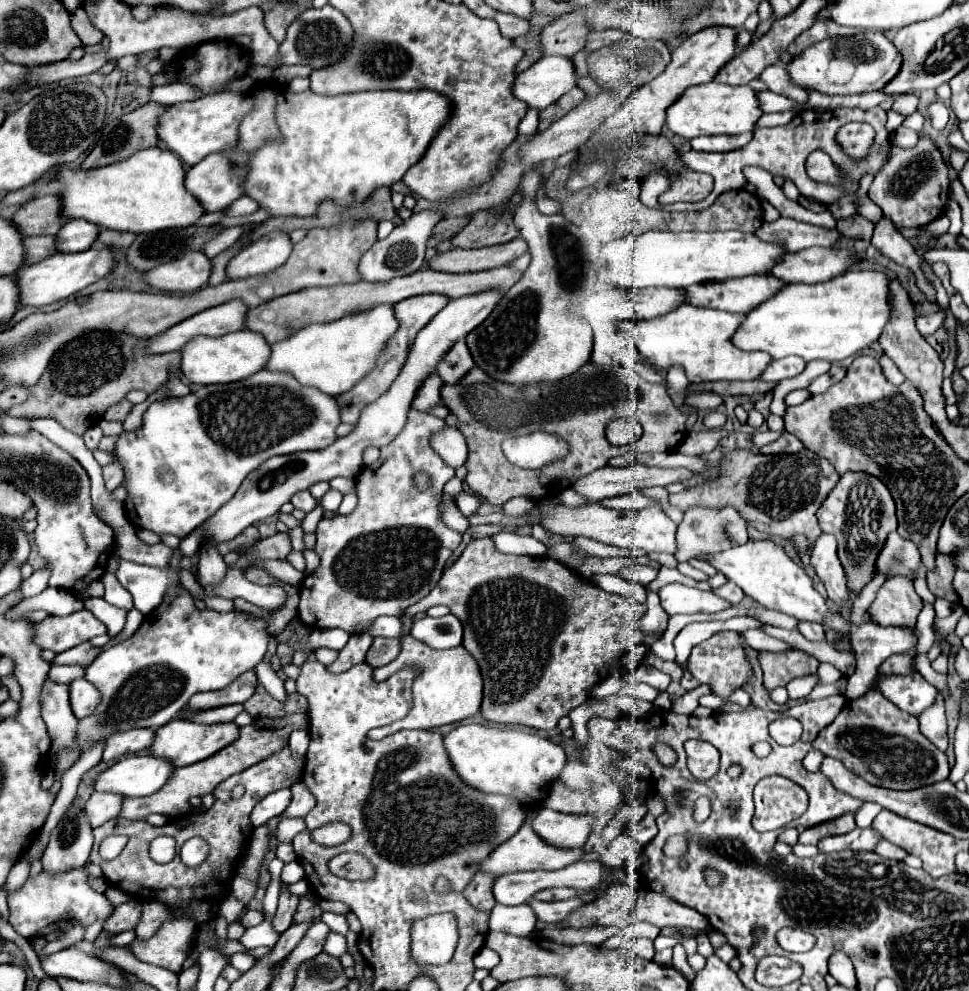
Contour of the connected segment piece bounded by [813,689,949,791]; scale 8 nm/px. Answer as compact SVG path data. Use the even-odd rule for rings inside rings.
M877 689L849 701L843 707L843 713L817 735L813 748L839 759L849 771L855 771L867 783L895 791L927 787L949 775L947 755L935 749L935 745L919 731L917 717L895 709L895 705L891 705L891 701L887 701Z

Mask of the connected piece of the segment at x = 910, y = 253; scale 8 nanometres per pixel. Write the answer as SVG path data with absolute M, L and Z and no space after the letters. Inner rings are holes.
M881 217L881 219L875 223L871 243L873 243L883 255L887 255L889 259L893 259L893 261L909 267L909 269L915 273L917 285L923 289L923 293L925 293L929 299L935 299L935 289L925 281L923 271L919 269L921 259L915 255L915 247L911 245L911 241L907 241L907 239L901 235L901 231L893 225L891 219Z

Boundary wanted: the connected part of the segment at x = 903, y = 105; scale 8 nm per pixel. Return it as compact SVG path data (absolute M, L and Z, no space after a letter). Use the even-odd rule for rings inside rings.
M905 93L905 95L899 95L893 103L893 109L903 113L903 115L911 115L919 105L919 97L915 93Z

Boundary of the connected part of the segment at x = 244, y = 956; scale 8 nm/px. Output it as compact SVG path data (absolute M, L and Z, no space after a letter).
M233 953L231 955L231 965L239 971L249 971L255 963L257 963L257 959L249 953Z

